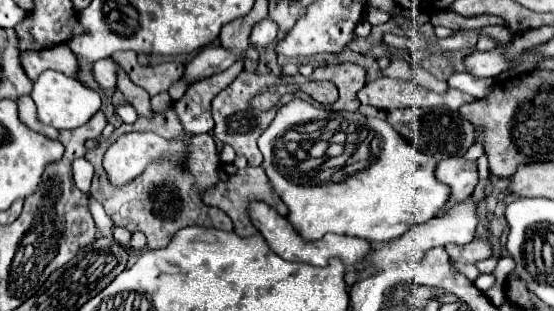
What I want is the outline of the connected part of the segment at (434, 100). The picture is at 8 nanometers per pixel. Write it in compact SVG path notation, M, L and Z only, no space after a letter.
M379 77L377 81L367 83L359 91L359 101L363 105L373 105L377 109L399 109L399 107L449 107L451 111L457 111L463 103L473 101L475 97L457 89L449 89L447 93L439 95L425 87L417 87L411 81L397 81L389 77Z

